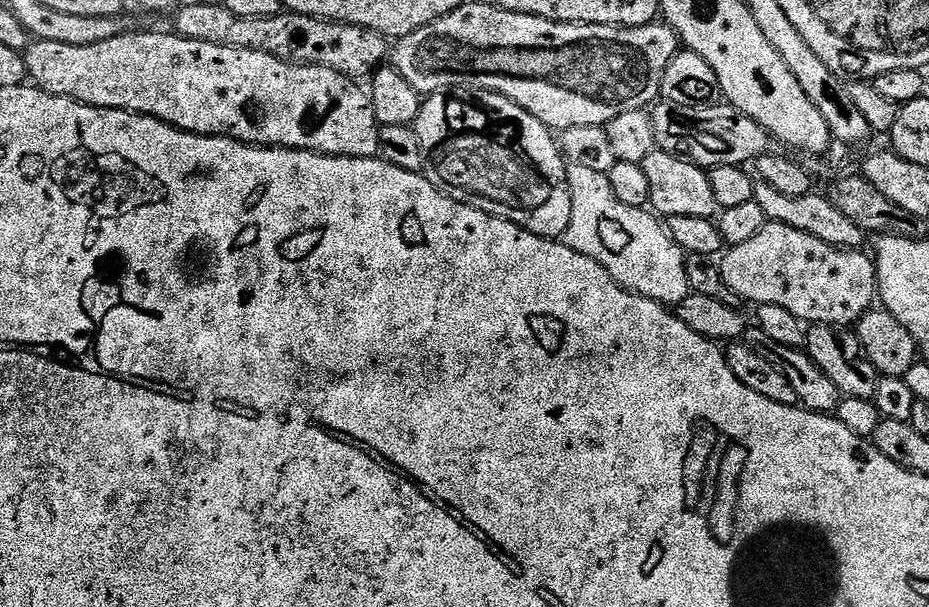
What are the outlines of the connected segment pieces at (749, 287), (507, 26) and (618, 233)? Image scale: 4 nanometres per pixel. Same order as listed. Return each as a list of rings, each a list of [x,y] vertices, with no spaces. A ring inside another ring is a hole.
[[[769,222],[762,226],[762,230],[758,230],[758,234],[754,234],[754,238],[731,245],[719,257],[718,267],[724,284],[730,286],[730,290],[741,301],[753,300],[756,306],[783,306],[790,310],[790,314],[794,314],[794,318],[804,321],[808,326],[829,324],[835,328],[851,329],[865,313],[873,311],[878,300],[876,266],[873,257],[866,253],[855,248],[835,248],[822,242],[822,238],[814,238],[814,234],[794,230],[794,226]]]
[[[464,2],[450,14],[446,14],[442,18],[438,18],[418,30],[414,30],[410,34],[399,37],[391,45],[390,64],[391,67],[398,70],[398,74],[402,74],[402,78],[406,78],[406,82],[410,82],[410,86],[414,86],[414,90],[418,90],[425,97],[433,96],[436,92],[451,92],[454,88],[481,88],[482,90],[490,90],[491,92],[503,92],[504,96],[511,100],[516,100],[518,96],[516,93],[516,76],[536,76],[541,72],[546,79],[556,80],[557,86],[564,88],[568,84],[568,67],[572,64],[572,96],[576,99],[572,104],[572,108],[539,108],[536,106],[531,109],[534,118],[542,121],[547,128],[563,130],[570,126],[606,126],[614,118],[618,118],[618,114],[626,114],[626,110],[647,109],[649,106],[657,103],[660,95],[660,87],[662,86],[662,78],[666,74],[666,66],[670,66],[670,62],[675,58],[676,53],[681,51],[681,48],[680,35],[667,22],[653,22],[643,24],[642,26],[634,26],[633,28],[621,28],[614,24],[563,24],[557,20],[547,20],[546,18],[538,18],[537,16],[514,14],[506,10],[498,10],[486,2],[480,2],[480,4],[468,4],[468,2]],[[516,51],[528,53],[525,56],[518,57],[516,60],[515,54],[512,53]]]
[[[568,164],[568,185],[572,209],[570,226],[564,231],[562,240],[570,246],[570,250],[578,250],[578,254],[594,258],[626,291],[636,296],[645,296],[665,306],[679,306],[690,295],[684,265],[686,253],[675,244],[668,235],[667,227],[648,208],[635,208],[626,206],[626,202],[618,202],[618,198],[614,198],[614,189],[610,187],[608,174],[598,174],[598,170],[589,170],[587,166]]]

